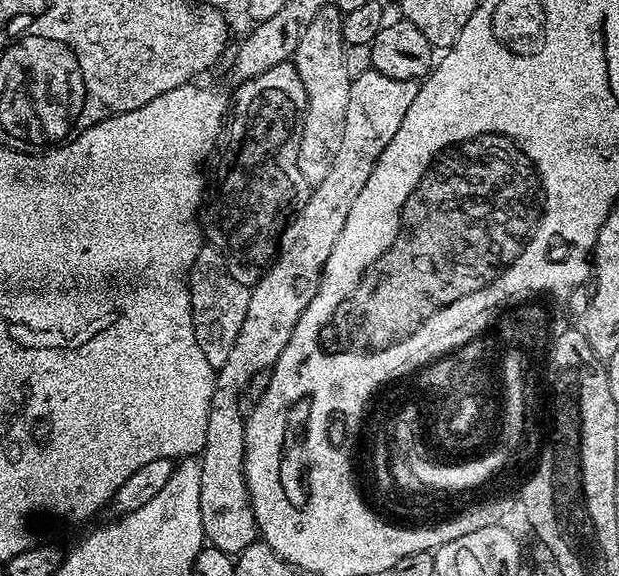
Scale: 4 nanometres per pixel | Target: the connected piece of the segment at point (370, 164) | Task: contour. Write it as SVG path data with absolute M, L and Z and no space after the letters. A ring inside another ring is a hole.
M372 68L363 75L352 78L350 83L350 94L347 102L346 123L343 126L343 143L340 144L339 151L336 152L333 162L330 165L330 170L327 171L327 177L322 182L318 183L312 190L313 194L306 199L301 205L301 210L297 214L294 212L288 218L285 230L281 232L281 243L277 246L277 255L273 258L271 264L264 270L265 273L257 282L252 282L249 291L249 302L247 303L247 319L243 319L243 327L239 327L239 335L235 335L235 347L231 347L231 355L227 355L227 363L223 363L223 367L216 370L215 384L213 386L213 406L209 409L207 415L207 439L205 446L201 448L199 460L201 460L201 482L197 485L197 493L195 499L199 503L199 515L203 515L203 531L205 532L206 542L212 548L223 551L230 555L242 553L252 541L258 540L259 534L257 531L257 520L253 514L253 508L249 505L249 492L247 491L247 483L245 482L245 418L246 414L241 413L241 397L240 393L252 383L253 377L257 377L261 372L272 370L273 364L279 359L279 355L283 355L283 347L287 345L291 337L291 331L295 331L295 323L299 323L299 315L303 315L303 311L307 311L307 303L311 303L311 299L315 299L315 291L321 282L321 272L327 263L327 255L331 255L331 247L335 247L335 239L339 239L339 231L343 231L343 223L347 221L347 211L351 211L351 203L355 203L355 195L359 195L359 191L363 191L363 183L367 183L367 179L371 179L371 171L375 167L375 163L379 159L379 155L383 155L383 151L387 147L387 143L391 143L391 139L395 139L395 131L399 131L399 123L403 123L403 115L407 115L411 106L417 104L417 90L419 88L416 81L404 81L403 79L391 79L382 73L376 73Z

